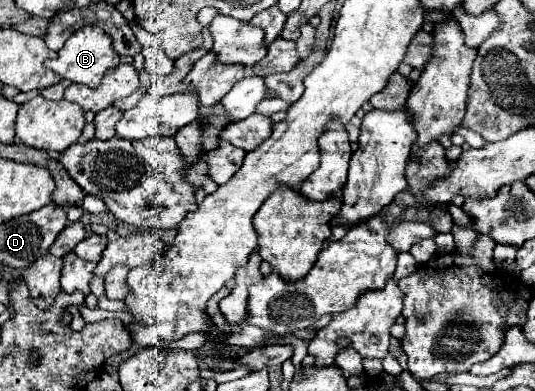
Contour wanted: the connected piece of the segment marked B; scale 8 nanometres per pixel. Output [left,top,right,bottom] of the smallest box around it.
[45,25,119,87]

